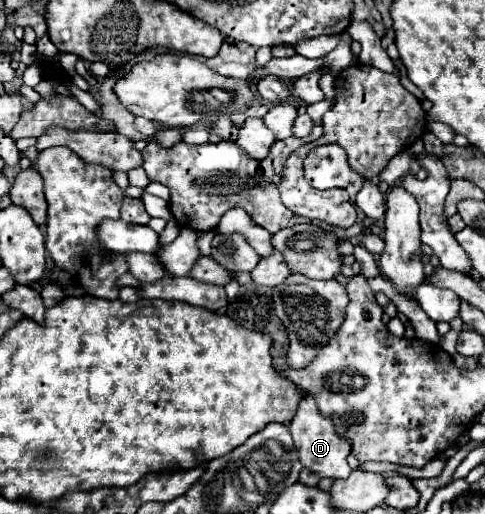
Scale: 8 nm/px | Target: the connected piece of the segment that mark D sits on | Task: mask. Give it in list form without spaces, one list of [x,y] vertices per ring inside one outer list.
[[[305,395],[299,403],[299,409],[289,425],[289,431],[293,435],[297,453],[299,453],[299,461],[303,467],[307,467],[309,471],[317,473],[319,477],[329,477],[329,479],[347,479],[347,475],[351,473],[351,467],[347,463],[347,455],[351,453],[351,443],[343,437],[339,437],[333,429],[333,423],[329,421],[329,417],[323,417],[321,411],[317,409],[315,401]]]

